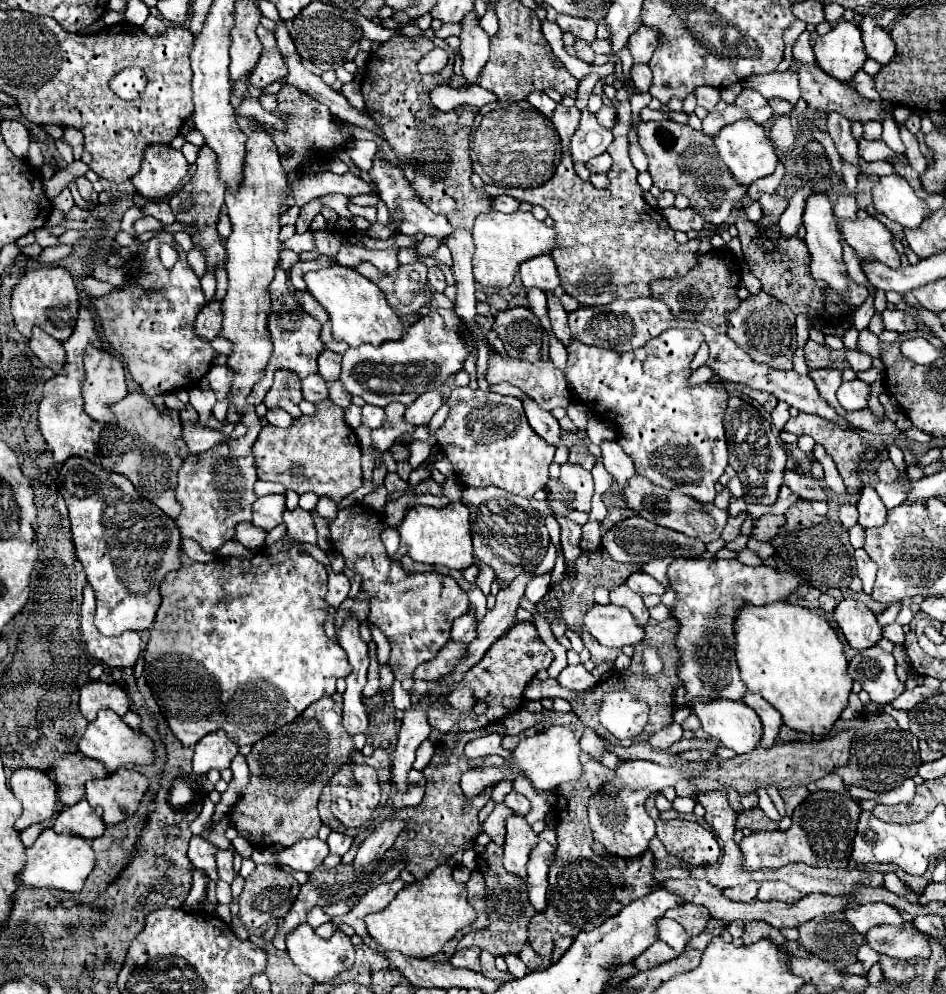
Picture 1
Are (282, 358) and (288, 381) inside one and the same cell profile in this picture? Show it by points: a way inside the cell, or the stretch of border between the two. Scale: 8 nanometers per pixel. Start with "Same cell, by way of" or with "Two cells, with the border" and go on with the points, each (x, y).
Two cells, with the border (263, 403), (266, 394), (270, 391), (270, 388), (273, 386), (273, 379), (275, 373), (278, 370), (292, 370), (292, 372), (295, 372), (301, 379)

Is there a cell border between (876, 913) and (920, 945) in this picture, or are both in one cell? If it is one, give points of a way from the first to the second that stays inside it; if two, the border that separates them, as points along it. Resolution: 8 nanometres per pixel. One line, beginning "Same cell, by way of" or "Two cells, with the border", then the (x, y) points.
Two cells, with the border (865, 935), (869, 931), (871, 931), (873, 927), (876, 926), (886, 924), (900, 925), (905, 924), (906, 922), (913, 923)

